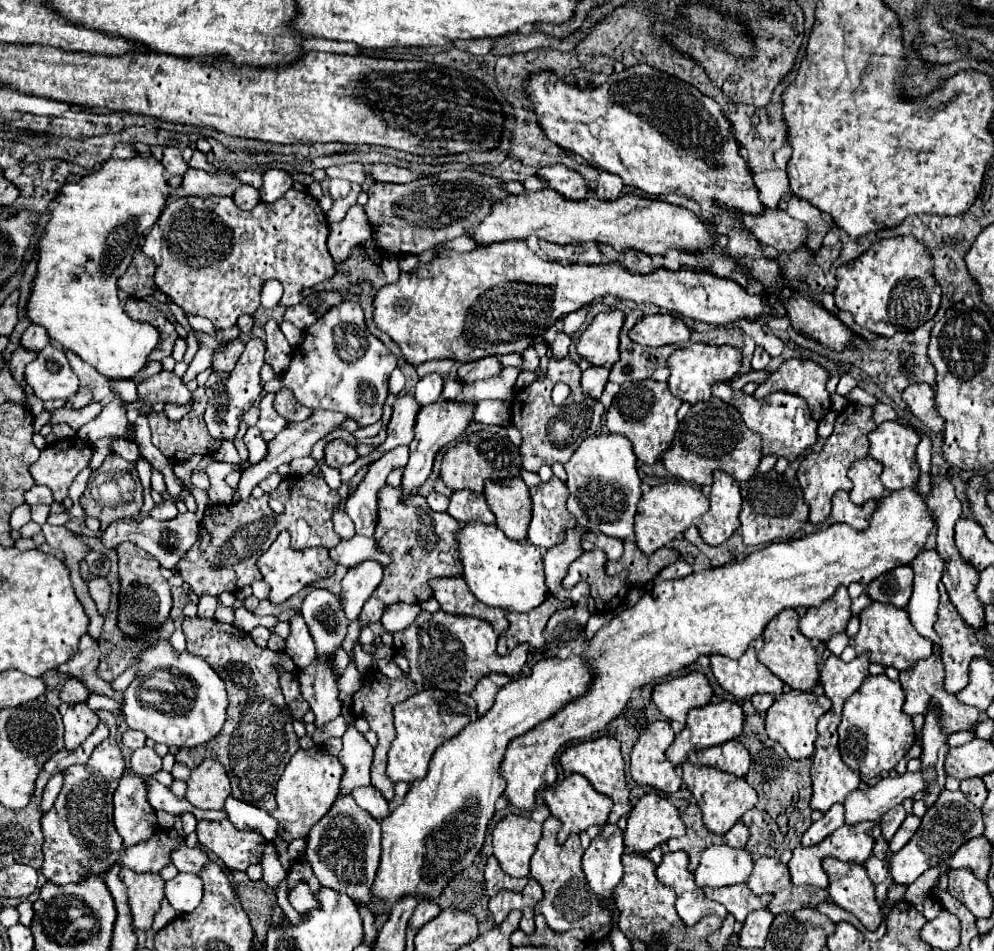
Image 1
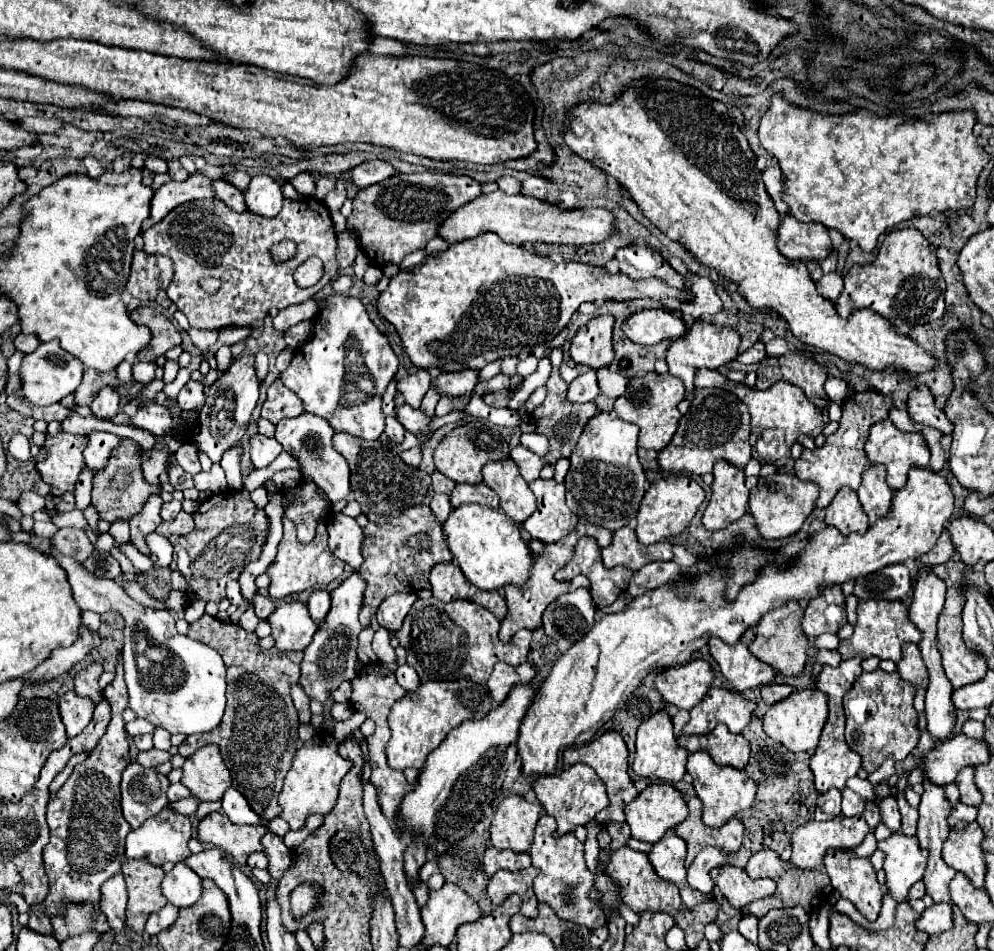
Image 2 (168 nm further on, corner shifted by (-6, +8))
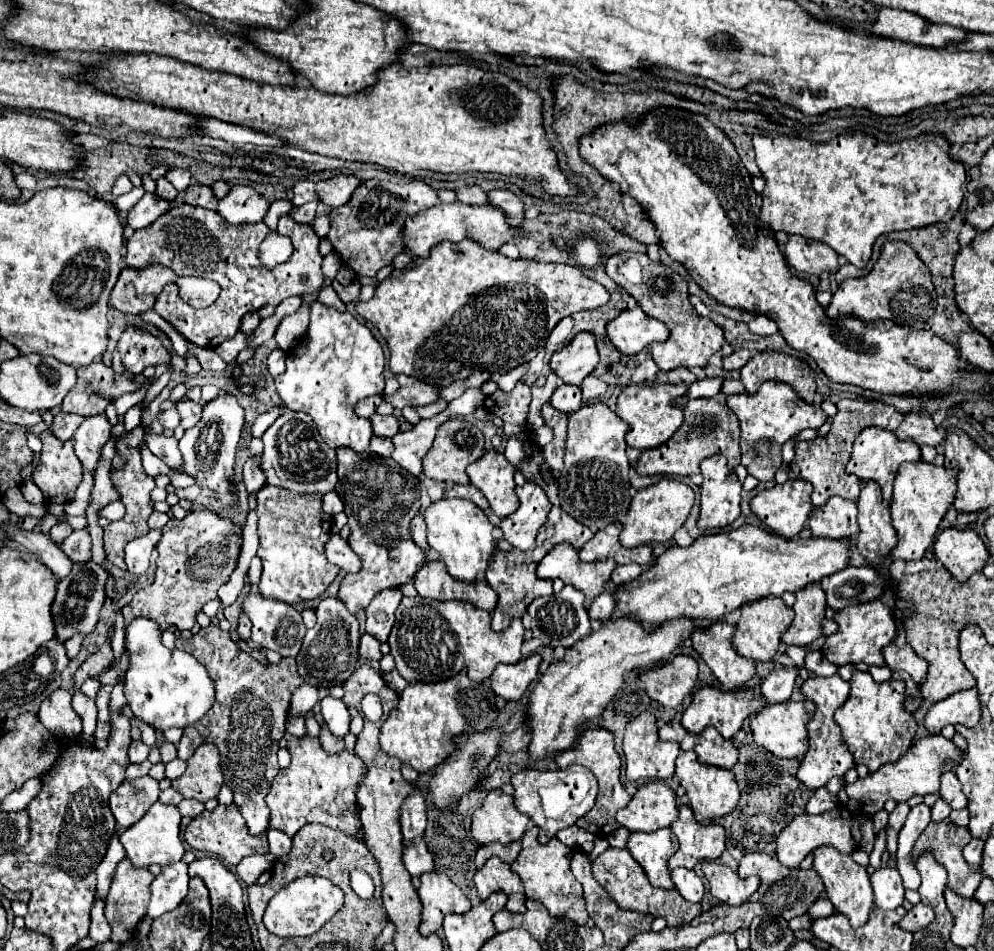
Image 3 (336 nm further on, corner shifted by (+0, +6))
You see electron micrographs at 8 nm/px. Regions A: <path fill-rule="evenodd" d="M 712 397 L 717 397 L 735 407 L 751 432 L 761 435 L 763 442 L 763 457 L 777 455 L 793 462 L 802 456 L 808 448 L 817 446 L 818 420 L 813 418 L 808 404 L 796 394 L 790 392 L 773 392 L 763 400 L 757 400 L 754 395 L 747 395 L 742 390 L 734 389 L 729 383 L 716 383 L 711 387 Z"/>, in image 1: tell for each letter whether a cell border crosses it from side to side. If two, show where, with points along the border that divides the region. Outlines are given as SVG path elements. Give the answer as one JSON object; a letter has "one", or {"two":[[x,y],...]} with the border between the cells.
{"A":"one"}

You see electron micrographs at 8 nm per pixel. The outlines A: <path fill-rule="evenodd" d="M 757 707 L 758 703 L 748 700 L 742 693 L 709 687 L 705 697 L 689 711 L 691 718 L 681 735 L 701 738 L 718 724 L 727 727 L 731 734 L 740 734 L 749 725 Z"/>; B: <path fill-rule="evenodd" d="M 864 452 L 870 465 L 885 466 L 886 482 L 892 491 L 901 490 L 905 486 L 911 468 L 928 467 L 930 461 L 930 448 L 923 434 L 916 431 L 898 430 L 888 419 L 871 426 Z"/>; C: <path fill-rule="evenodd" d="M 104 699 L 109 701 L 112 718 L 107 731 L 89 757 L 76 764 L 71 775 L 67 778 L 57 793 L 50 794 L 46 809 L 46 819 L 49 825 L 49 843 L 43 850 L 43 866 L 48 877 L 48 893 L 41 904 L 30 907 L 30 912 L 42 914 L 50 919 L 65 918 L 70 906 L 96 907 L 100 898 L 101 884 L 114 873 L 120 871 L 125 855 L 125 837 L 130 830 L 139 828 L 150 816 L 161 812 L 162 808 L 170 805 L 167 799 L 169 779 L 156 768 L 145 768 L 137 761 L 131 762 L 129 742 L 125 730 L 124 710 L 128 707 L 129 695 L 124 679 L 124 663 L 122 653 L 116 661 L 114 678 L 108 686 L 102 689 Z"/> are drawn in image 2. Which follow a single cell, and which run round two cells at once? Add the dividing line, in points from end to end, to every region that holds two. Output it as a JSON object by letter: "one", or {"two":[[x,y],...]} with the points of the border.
{"A":"one","B":"one","C":{"two":[[130,761],[121,773],[119,800],[122,816],[132,828]]}}

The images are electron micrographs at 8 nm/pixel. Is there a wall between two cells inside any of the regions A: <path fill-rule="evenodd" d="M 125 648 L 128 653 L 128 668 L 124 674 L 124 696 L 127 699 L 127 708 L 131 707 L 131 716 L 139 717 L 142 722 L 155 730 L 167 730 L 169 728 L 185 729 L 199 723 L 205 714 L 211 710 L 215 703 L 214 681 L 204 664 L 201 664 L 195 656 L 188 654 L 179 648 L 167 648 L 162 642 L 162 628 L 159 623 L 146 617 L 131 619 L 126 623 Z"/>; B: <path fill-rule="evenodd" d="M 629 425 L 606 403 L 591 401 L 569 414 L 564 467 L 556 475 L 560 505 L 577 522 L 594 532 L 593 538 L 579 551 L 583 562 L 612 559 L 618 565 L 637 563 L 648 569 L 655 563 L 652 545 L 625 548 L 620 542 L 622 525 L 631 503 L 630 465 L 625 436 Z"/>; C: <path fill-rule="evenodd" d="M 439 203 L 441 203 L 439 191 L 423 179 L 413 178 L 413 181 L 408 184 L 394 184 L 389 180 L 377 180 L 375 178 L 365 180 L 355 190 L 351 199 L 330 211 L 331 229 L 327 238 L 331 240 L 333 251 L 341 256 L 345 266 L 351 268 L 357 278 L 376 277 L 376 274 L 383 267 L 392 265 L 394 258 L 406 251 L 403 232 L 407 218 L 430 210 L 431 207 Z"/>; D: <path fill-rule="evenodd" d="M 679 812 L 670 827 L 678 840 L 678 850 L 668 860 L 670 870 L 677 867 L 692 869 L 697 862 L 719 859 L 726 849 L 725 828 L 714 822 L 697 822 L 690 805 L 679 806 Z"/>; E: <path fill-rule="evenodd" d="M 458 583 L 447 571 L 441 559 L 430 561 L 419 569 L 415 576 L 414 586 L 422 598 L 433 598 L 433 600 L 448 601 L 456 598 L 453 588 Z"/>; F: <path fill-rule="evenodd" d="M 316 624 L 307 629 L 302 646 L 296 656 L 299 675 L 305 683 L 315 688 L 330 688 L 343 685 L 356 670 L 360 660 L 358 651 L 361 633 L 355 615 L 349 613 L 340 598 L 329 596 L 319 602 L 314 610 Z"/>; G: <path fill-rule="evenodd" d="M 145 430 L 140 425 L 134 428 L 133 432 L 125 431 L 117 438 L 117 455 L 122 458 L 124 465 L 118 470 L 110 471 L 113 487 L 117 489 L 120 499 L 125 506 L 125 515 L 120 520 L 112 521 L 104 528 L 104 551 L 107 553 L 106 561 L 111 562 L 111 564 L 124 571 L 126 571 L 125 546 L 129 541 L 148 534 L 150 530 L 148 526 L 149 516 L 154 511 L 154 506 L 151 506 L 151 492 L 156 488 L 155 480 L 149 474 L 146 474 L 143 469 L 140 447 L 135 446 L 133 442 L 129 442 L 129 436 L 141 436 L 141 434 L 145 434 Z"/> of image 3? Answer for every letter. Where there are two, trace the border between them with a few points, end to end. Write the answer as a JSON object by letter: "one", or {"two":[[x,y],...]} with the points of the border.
{"A":"one","B":{"two":[[621,525],[615,521],[594,533]]},"C":"one","D":"one","E":"one","F":"one","G":"one"}

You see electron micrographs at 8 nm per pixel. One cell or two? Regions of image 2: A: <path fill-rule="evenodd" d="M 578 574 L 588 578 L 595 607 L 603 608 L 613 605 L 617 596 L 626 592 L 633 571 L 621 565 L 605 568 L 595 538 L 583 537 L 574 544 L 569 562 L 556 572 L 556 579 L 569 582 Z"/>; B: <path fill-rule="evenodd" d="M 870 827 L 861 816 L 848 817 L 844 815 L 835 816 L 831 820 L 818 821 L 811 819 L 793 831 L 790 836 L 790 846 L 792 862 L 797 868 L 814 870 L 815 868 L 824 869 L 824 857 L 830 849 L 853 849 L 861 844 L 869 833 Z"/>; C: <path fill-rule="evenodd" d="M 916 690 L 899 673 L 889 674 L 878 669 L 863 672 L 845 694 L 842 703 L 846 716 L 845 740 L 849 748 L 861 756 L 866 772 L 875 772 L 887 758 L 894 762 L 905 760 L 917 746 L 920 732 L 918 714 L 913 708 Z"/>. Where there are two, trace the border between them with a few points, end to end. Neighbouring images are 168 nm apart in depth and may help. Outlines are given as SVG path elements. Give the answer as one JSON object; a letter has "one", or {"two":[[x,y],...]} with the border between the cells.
{"A":"one","B":"one","C":"one"}

